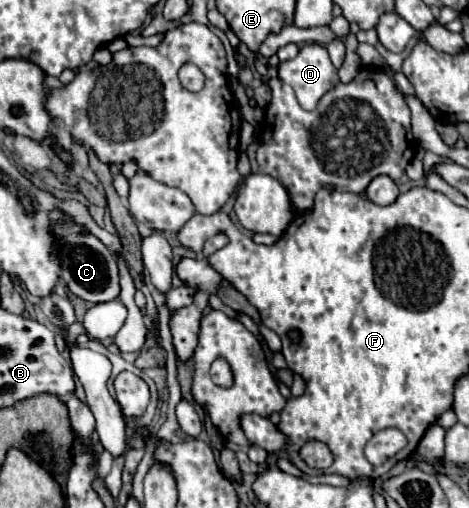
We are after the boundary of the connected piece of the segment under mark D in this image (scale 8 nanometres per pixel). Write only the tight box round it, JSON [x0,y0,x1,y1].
[279,43,335,111]

